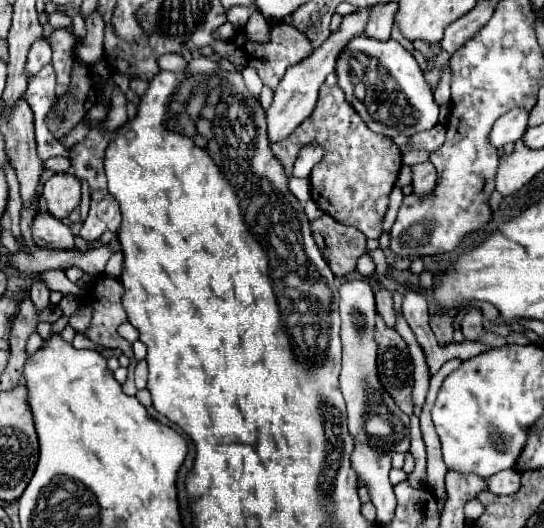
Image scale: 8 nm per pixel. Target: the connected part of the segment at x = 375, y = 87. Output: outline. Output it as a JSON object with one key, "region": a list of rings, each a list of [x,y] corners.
{"region":[[[366,34],[350,38],[338,56],[336,76],[338,86],[342,88],[350,106],[376,134],[390,138],[398,134],[414,136],[416,132],[430,130],[438,124],[438,106],[418,62],[402,44],[392,38],[386,42],[366,38]]]}

